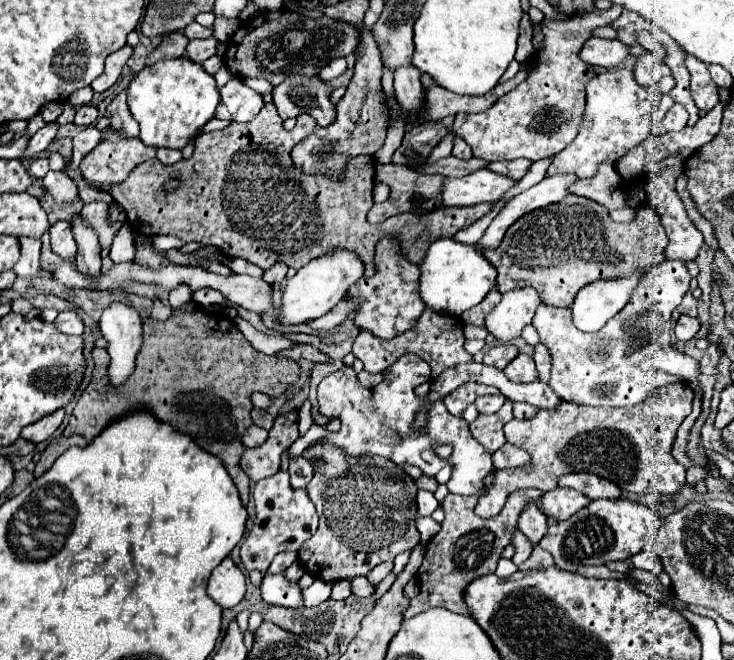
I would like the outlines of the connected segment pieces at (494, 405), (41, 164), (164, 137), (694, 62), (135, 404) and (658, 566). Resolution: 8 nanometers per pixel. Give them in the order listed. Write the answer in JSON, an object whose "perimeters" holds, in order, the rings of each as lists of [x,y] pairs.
{"perimeters":[[[[502,393],[498,395],[484,395],[484,397],[478,397],[476,399],[476,407],[480,413],[496,413],[502,405],[504,405],[506,397]]],[[[34,159],[30,165],[30,173],[36,179],[42,179],[48,173],[48,159]]],[[[186,57],[144,67],[128,85],[128,109],[140,125],[140,141],[150,147],[184,149],[214,117],[218,103],[220,95],[214,77]]],[[[692,55],[686,57],[684,65],[690,71],[690,93],[696,107],[700,111],[710,111],[718,103],[718,87],[710,77],[708,67]]],[[[188,303],[184,311],[174,309],[172,317],[164,323],[154,319],[144,321],[144,343],[128,381],[110,385],[108,351],[96,347],[92,355],[96,361],[94,379],[78,399],[64,437],[82,435],[86,441],[92,441],[112,421],[146,409],[178,433],[190,435],[204,451],[220,457],[238,487],[242,505],[248,505],[250,479],[238,461],[244,451],[240,437],[252,425],[250,395],[254,391],[270,397],[282,395],[298,381],[300,367],[292,359],[270,357],[252,349],[230,319],[224,315],[208,315],[196,303]]],[[[641,551],[633,555],[630,561],[634,567],[646,570],[654,575],[658,575],[663,570],[660,558],[650,552]]]]}

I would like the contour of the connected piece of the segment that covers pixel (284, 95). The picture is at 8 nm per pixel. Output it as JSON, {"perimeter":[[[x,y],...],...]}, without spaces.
{"perimeter":[[[346,69],[336,81],[320,81],[318,76],[286,77],[278,87],[272,89],[272,99],[282,119],[298,117],[308,113],[315,118],[318,125],[326,127],[336,118],[335,105],[330,101],[330,93],[336,87],[348,87],[352,79],[352,69]]]}

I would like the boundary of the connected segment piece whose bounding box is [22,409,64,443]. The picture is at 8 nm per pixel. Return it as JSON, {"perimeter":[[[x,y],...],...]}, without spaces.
{"perimeter":[[[58,409],[52,415],[46,415],[40,421],[24,427],[22,437],[26,441],[32,441],[32,443],[42,443],[42,441],[46,441],[46,439],[50,439],[54,435],[54,431],[60,427],[62,419],[64,419],[64,409]]]}

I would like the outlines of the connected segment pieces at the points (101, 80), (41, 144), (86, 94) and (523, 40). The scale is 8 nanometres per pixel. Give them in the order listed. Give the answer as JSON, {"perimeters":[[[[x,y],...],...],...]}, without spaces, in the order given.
{"perimeters":[[[[124,45],[124,49],[118,49],[116,53],[112,53],[112,57],[108,57],[106,71],[96,81],[92,81],[92,85],[90,85],[94,89],[94,93],[102,93],[102,91],[110,89],[120,79],[122,69],[124,69],[126,61],[130,59],[130,55],[132,55],[132,47]]],[[[46,123],[42,129],[38,129],[38,131],[32,135],[32,139],[28,141],[28,147],[26,147],[24,155],[22,155],[22,161],[24,161],[24,159],[32,159],[32,157],[36,157],[40,151],[44,151],[44,149],[52,143],[56,131],[58,131],[58,125],[56,125],[56,123]]],[[[82,87],[82,89],[76,89],[74,93],[70,93],[68,103],[74,105],[74,107],[80,107],[80,105],[84,105],[84,103],[90,103],[92,95],[94,95],[94,93],[92,93],[90,87]]],[[[524,13],[519,25],[519,38],[517,41],[517,50],[514,59],[519,63],[528,61],[534,54],[532,44],[533,27],[527,13]]]]}

